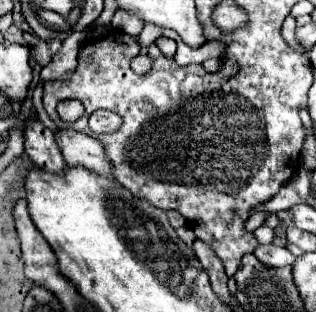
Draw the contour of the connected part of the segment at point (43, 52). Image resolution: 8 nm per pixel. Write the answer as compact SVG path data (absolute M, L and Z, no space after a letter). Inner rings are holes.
M24 34L24 40L26 40L26 44L30 46L30 48L34 48L34 60L40 64L40 66L46 66L50 60L52 60L52 56L60 50L60 42L44 42L44 40L40 40L40 38L36 38L36 36L32 36L32 34Z

